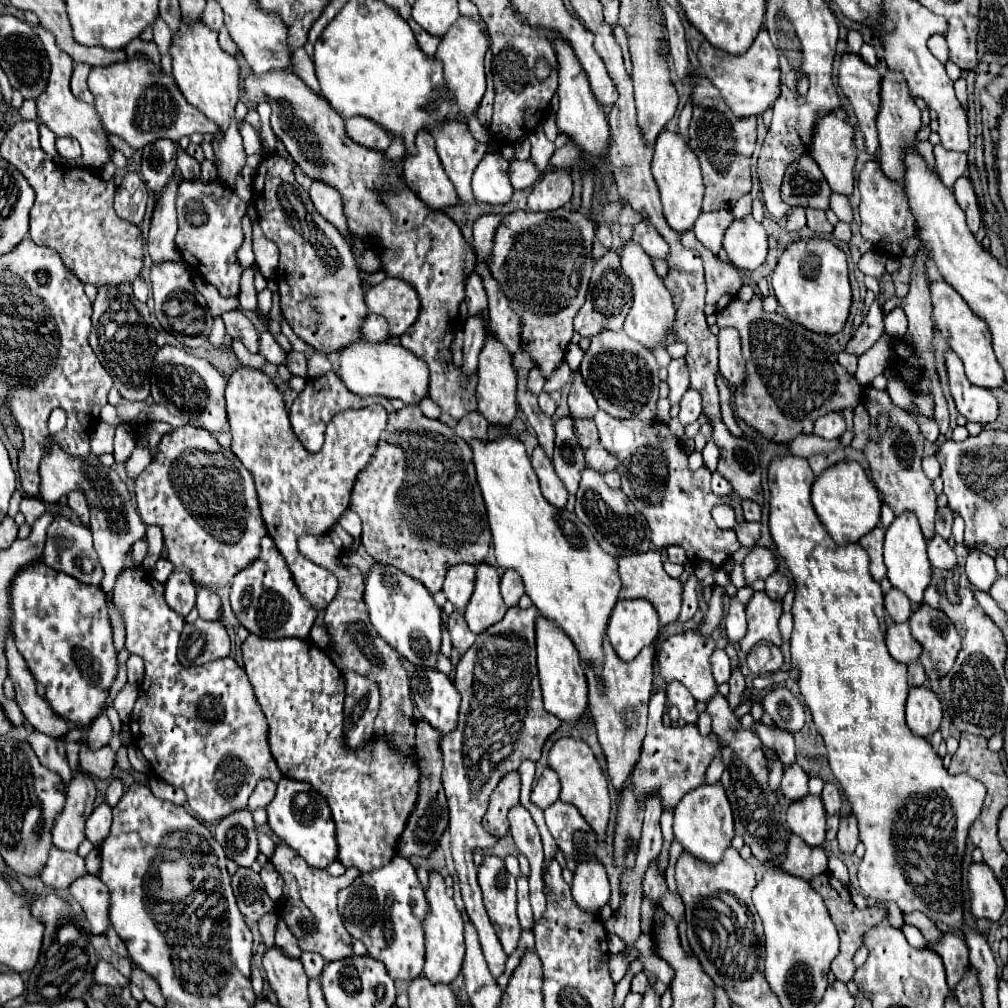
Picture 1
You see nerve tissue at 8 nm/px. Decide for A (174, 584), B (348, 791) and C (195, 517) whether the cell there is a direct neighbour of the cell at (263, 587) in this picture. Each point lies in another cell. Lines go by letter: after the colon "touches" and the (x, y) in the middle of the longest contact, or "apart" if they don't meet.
A: apart
B: touches (279, 638)
C: touches (252, 561)

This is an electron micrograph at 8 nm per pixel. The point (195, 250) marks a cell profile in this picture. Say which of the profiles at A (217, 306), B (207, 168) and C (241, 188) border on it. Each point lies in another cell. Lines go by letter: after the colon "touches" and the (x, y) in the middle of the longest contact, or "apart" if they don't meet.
A: touches (214, 286)
B: touches (207, 181)
C: touches (240, 197)

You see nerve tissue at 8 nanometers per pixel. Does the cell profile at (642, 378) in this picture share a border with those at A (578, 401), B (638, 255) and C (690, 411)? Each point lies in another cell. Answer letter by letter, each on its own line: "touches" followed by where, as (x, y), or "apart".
A: touches (589, 388)
B: touches (635, 339)
C: apart

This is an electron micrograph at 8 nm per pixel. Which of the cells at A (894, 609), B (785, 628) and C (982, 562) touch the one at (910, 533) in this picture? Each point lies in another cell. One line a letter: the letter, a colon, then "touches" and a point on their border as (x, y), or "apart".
A: touches (904, 596)
B: apart
C: apart

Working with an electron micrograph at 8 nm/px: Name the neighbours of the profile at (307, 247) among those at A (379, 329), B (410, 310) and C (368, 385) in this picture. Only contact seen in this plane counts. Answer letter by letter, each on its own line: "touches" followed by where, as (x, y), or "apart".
A: touches (362, 325)
B: touches (365, 302)
C: touches (349, 345)

